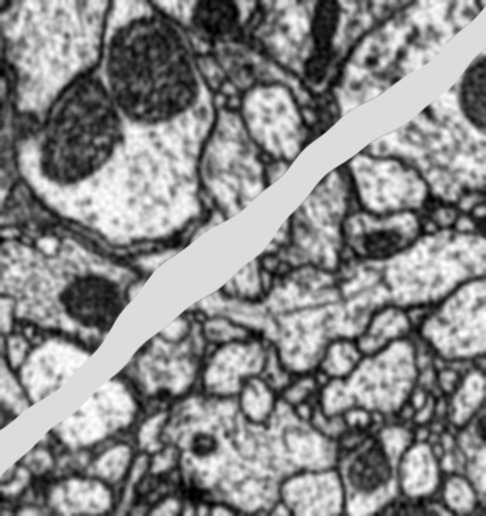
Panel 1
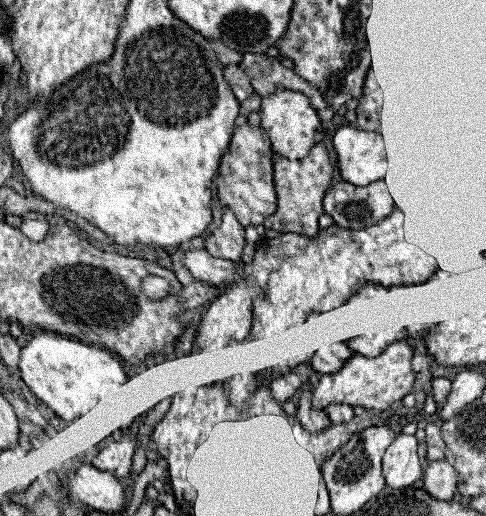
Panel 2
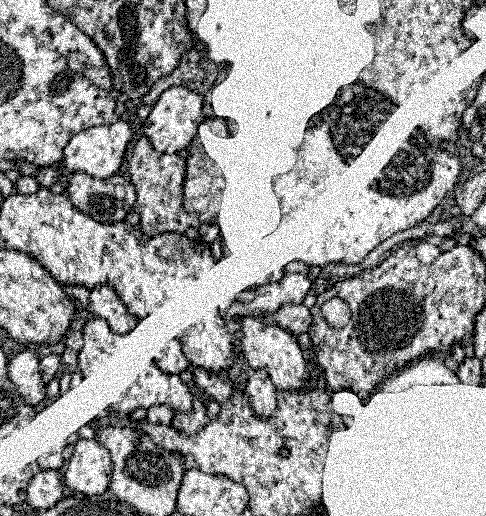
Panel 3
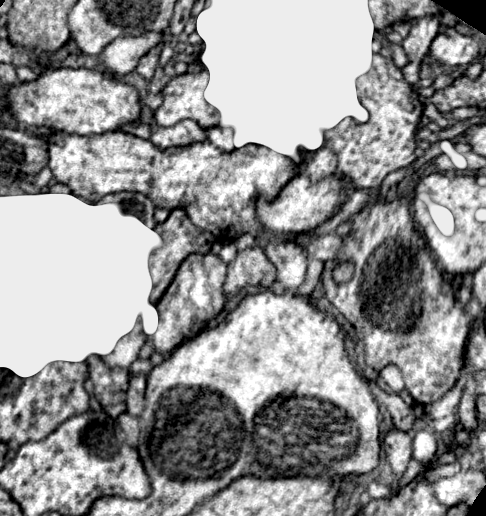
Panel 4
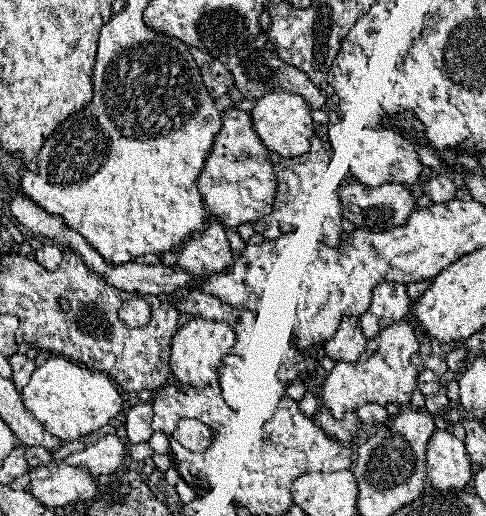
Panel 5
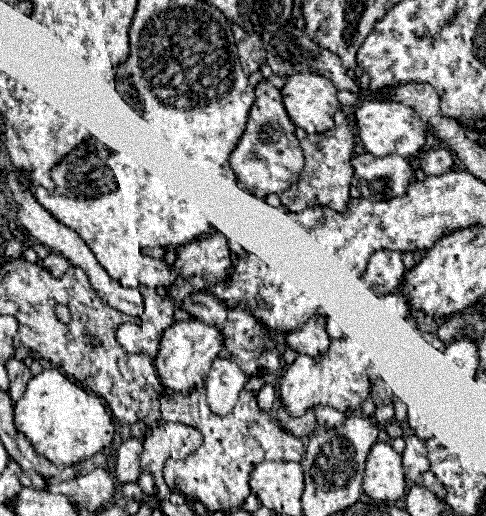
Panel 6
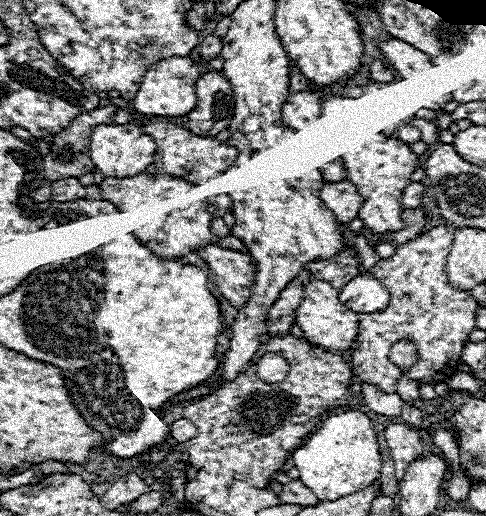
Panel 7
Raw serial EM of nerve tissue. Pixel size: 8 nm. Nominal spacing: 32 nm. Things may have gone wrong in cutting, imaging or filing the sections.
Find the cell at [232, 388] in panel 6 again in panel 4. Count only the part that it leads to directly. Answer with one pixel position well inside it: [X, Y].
[323, 162]

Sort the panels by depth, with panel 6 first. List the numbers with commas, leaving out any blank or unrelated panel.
6, 5, 7, 1, 3, 2, 4

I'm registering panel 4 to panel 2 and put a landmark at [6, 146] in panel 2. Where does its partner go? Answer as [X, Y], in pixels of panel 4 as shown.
[381, 458]

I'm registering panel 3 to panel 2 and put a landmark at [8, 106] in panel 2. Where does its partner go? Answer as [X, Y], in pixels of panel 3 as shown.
[466, 147]

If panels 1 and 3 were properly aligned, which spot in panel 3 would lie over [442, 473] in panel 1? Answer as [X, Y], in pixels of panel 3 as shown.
[62, 471]

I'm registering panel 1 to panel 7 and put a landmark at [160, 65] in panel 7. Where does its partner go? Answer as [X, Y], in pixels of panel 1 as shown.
[412, 172]

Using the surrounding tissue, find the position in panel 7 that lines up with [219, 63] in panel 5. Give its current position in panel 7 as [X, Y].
[51, 182]

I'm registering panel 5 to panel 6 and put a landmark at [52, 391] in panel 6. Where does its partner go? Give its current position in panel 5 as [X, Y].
[57, 375]

